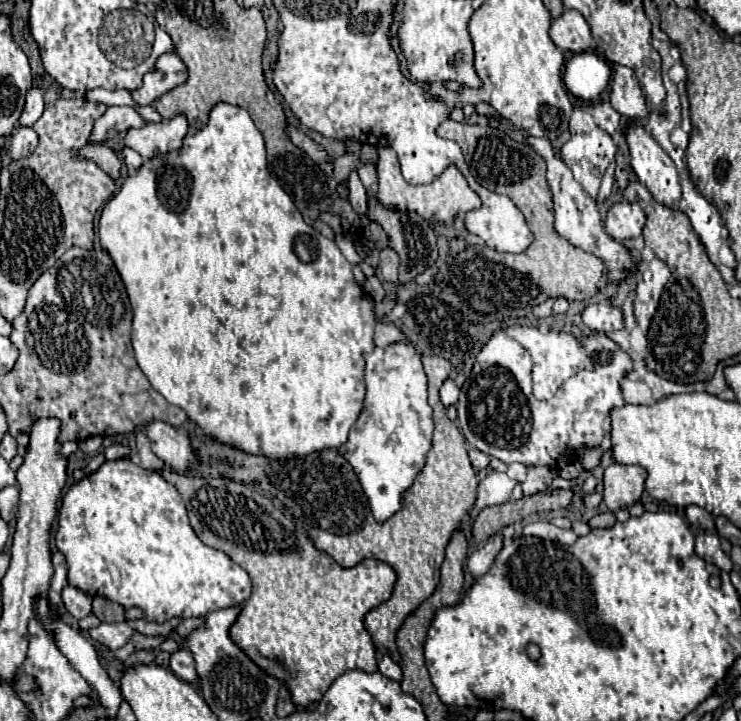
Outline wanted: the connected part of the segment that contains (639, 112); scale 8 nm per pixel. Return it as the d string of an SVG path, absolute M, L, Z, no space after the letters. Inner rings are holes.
M620 65L614 67L610 103L624 119L630 119L630 121L644 119L650 113L634 71Z

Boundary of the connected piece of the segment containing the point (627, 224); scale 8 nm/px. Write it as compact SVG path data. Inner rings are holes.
M620 201L608 209L604 227L612 239L626 241L640 237L644 223L646 223L646 215L638 203Z

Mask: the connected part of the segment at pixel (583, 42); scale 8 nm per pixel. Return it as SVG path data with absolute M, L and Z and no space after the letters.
M564 11L560 19L552 21L550 39L562 49L572 53L584 53L592 47L590 27L578 11Z

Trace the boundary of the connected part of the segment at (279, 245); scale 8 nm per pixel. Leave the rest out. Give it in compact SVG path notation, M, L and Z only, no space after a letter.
M218 103L210 111L208 125L196 135L188 135L184 139L182 151L162 155L162 159L144 161L144 165L134 175L124 179L118 195L106 203L98 225L98 237L102 247L110 253L130 299L134 315L132 347L140 369L148 377L150 385L162 393L168 403L184 409L188 419L196 423L208 437L248 455L264 455L268 459L304 457L314 451L338 449L348 441L348 431L356 423L364 403L366 387L362 353L374 349L374 323L377 320L389 322L400 319L405 315L407 307L403 303L397 303L390 314L377 319L372 311L374 301L366 299L362 287L354 283L350 263L344 259L338 245L316 233L314 227L306 225L292 199L272 179L266 165L266 147L262 133L256 129L246 109Z

